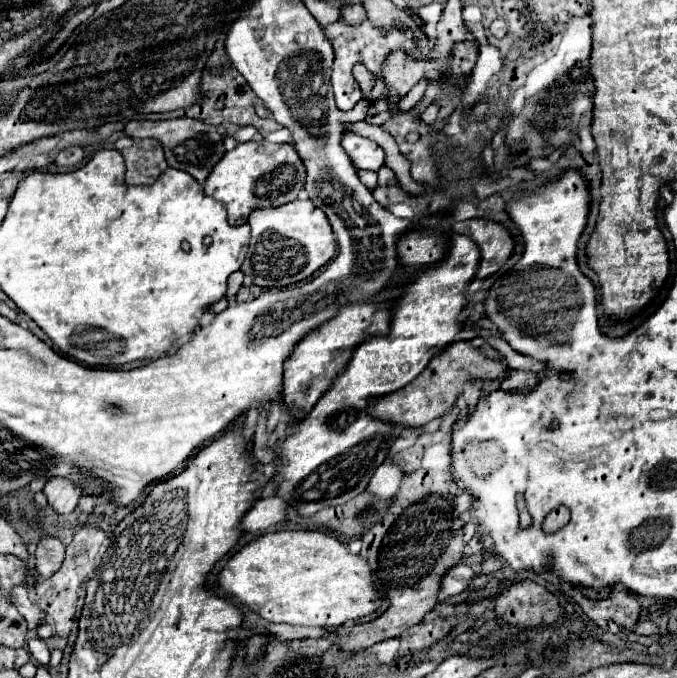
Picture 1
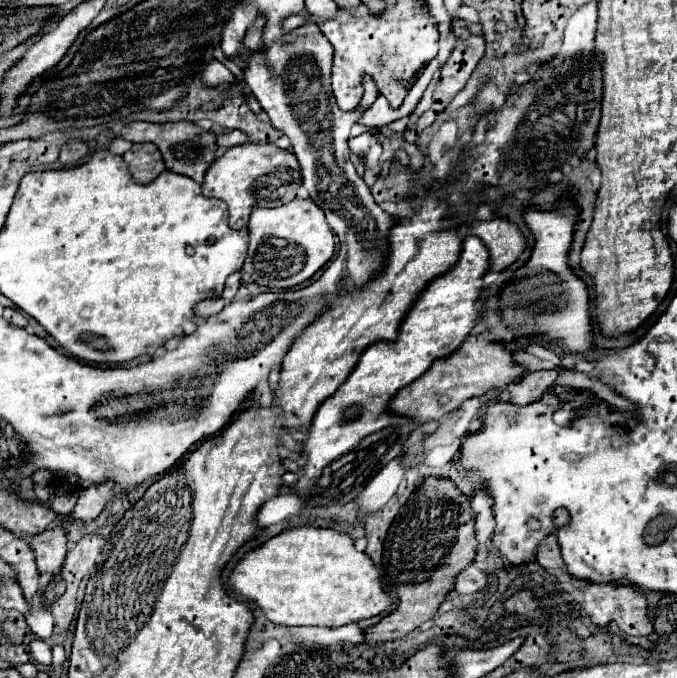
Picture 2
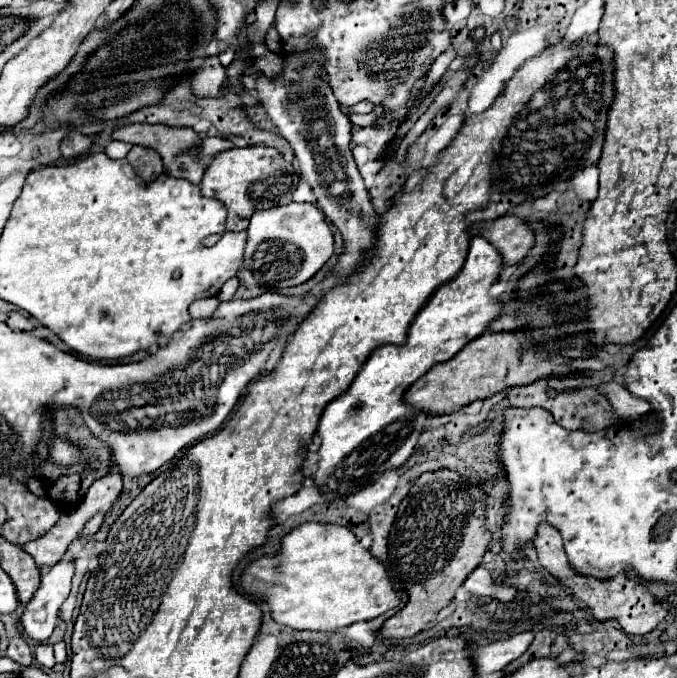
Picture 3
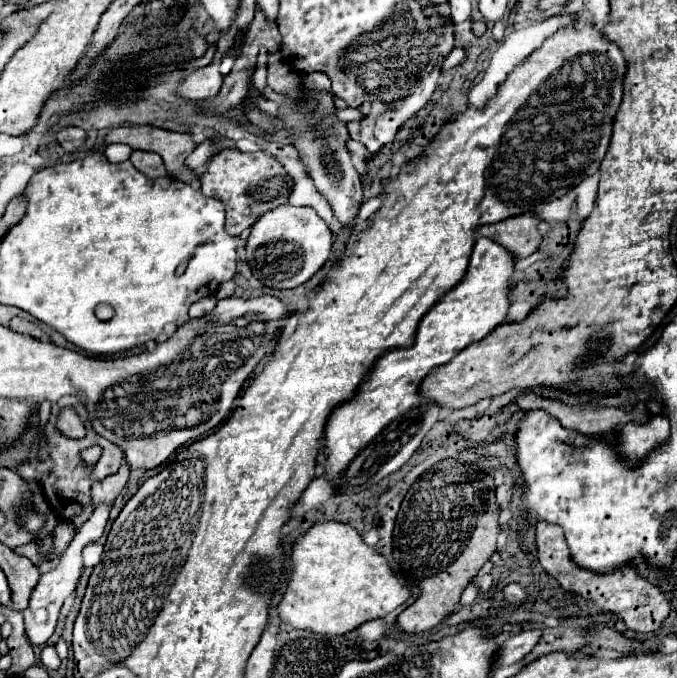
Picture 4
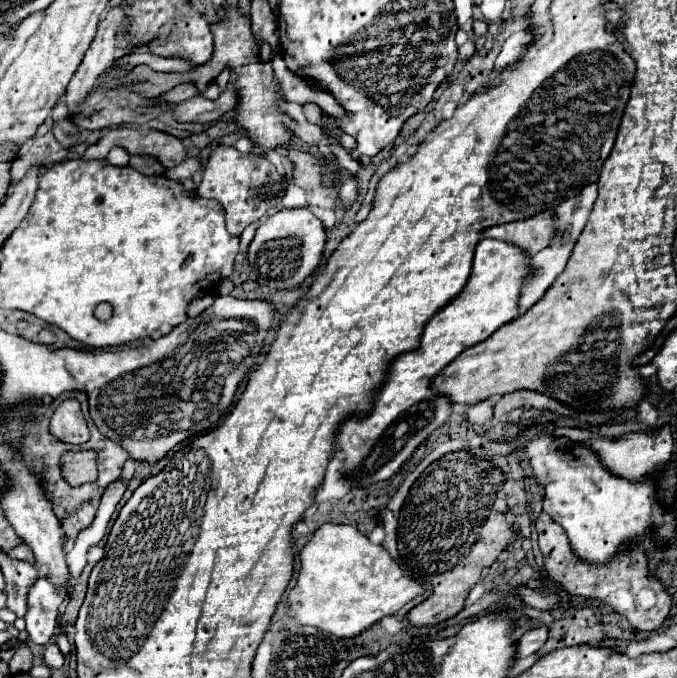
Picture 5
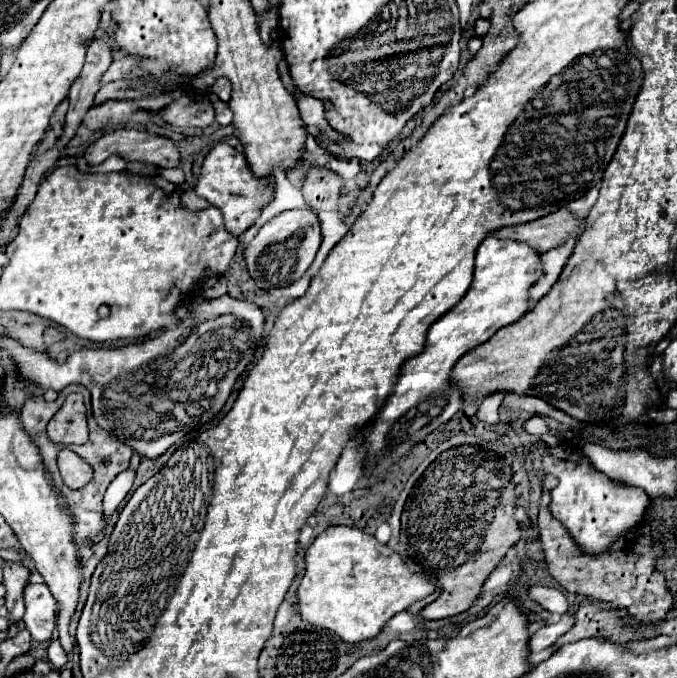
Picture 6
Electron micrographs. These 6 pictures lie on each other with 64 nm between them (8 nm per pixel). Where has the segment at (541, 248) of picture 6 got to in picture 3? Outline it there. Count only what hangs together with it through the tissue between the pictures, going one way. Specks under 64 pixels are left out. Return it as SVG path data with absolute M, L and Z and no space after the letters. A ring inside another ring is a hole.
M500 216L492 224L486 224L480 232L502 256L504 266L518 264L534 244L534 234L528 230L524 220L516 216Z

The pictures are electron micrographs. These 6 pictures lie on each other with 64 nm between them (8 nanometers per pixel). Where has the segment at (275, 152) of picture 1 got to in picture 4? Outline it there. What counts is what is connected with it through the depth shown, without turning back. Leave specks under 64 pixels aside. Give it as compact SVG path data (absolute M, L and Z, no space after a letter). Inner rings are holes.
M224 148L212 156L206 174L200 176L202 194L218 198L226 206L226 232L230 236L240 236L244 230L256 222L256 216L278 208L288 202L294 180L288 176L284 166L264 152L240 152L236 148Z

